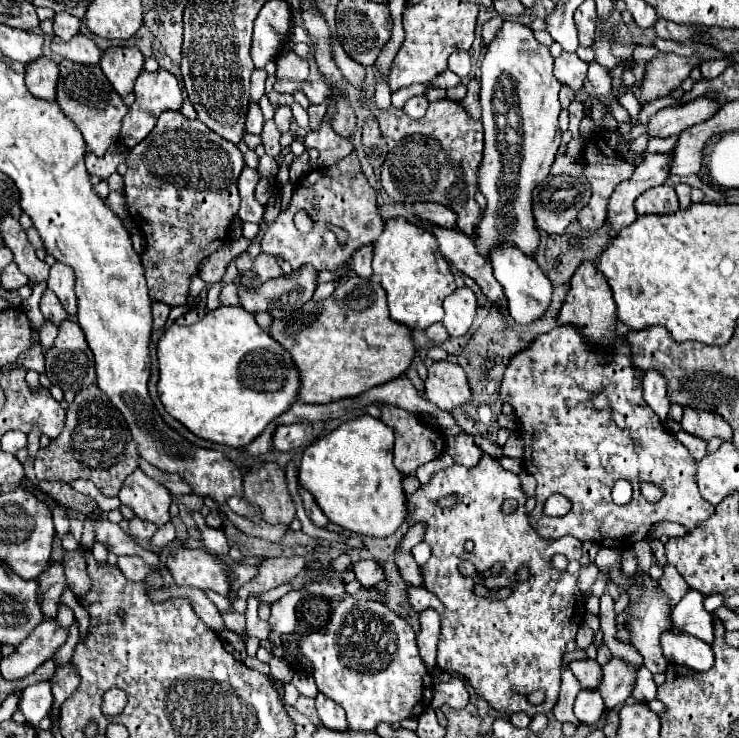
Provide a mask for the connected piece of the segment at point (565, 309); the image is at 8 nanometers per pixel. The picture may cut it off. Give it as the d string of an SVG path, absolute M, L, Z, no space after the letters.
M587 262L581 264L575 270L575 276L571 278L571 288L567 292L567 298L559 310L557 316L559 324L573 324L573 326L581 326L583 336L587 340L591 340L591 344L601 346L601 348L609 348L615 340L615 302L611 296L611 288L607 284L607 280L603 280L603 274L595 272L595 264Z

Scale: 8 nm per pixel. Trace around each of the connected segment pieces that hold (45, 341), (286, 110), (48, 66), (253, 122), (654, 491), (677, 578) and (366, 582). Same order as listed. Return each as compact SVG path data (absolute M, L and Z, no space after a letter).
M45 322L41 328L39 328L39 332L41 332L41 348L43 348L43 354L47 354L47 350L49 350L49 346L53 344L53 340L55 340L55 336L57 336L57 326L53 324L53 322Z
M288 105L278 107L273 119L281 133L288 132L292 122L291 108Z
M41 56L25 68L25 84L31 94L47 102L55 102L55 88L59 76L59 64Z
M249 104L249 112L247 112L247 122L245 122L245 132L259 136L263 130L263 114L259 110L259 104Z
M643 483L641 493L648 502L658 502L663 496L663 490L654 484Z
M661 566L661 568L663 568L663 576L659 580L659 592L663 592L667 598L671 598L671 608L673 608L687 594L689 586L673 566Z
M359 560L353 564L353 572L363 588L373 588L375 584L385 580L385 570L375 560Z

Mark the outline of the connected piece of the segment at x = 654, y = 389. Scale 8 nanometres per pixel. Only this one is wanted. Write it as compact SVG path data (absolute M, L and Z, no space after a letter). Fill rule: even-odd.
M659 372L643 374L643 398L661 420L667 418L671 402L667 400L667 380L663 380L663 374Z

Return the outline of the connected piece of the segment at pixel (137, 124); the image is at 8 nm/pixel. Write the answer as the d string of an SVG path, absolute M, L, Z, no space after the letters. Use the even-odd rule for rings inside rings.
M159 68L157 72L143 70L139 74L137 82L135 82L135 94L137 94L137 100L129 108L127 116L123 118L123 128L121 128L121 134L119 134L121 144L125 144L127 148L133 148L135 144L139 144L153 130L153 126L157 124L157 118L165 110L179 110L181 104L183 104L183 100L185 100L181 82L171 72L167 72L163 68Z

